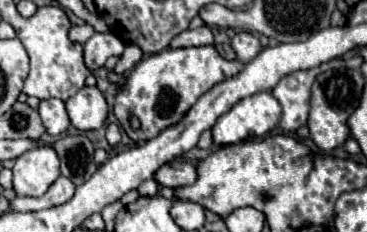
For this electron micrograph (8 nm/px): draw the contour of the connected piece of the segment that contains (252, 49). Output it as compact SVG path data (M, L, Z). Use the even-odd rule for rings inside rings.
M238 32L232 38L232 48L234 48L238 60L246 64L246 62L250 62L260 52L262 44L260 44L260 40L254 34L250 34L250 32Z

